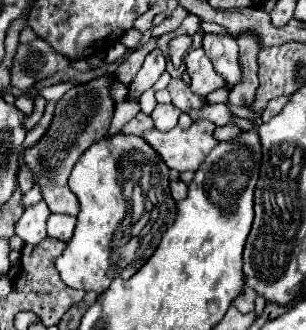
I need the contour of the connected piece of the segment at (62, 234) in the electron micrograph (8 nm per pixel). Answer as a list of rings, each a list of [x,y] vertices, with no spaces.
[[[53,213],[47,219],[47,235],[61,239],[61,241],[69,241],[73,235],[73,227],[75,227],[75,217],[71,215],[57,215]]]

